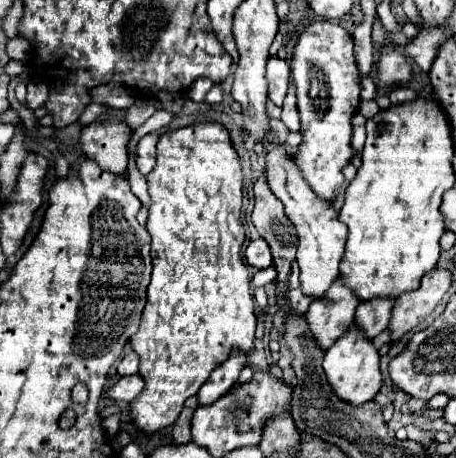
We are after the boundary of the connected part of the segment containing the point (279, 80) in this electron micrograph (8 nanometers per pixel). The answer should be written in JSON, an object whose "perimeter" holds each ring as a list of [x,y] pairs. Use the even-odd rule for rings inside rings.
{"perimeter":[[[271,57],[267,61],[267,81],[269,81],[269,99],[283,107],[283,99],[289,89],[289,65],[279,57]]]}

